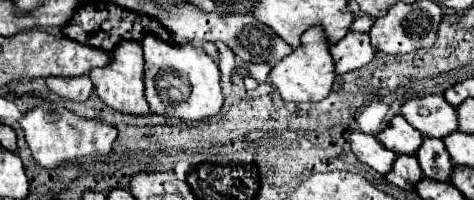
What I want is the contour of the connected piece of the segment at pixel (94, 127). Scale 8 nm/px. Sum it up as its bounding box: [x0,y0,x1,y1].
[20,103,116,171]

